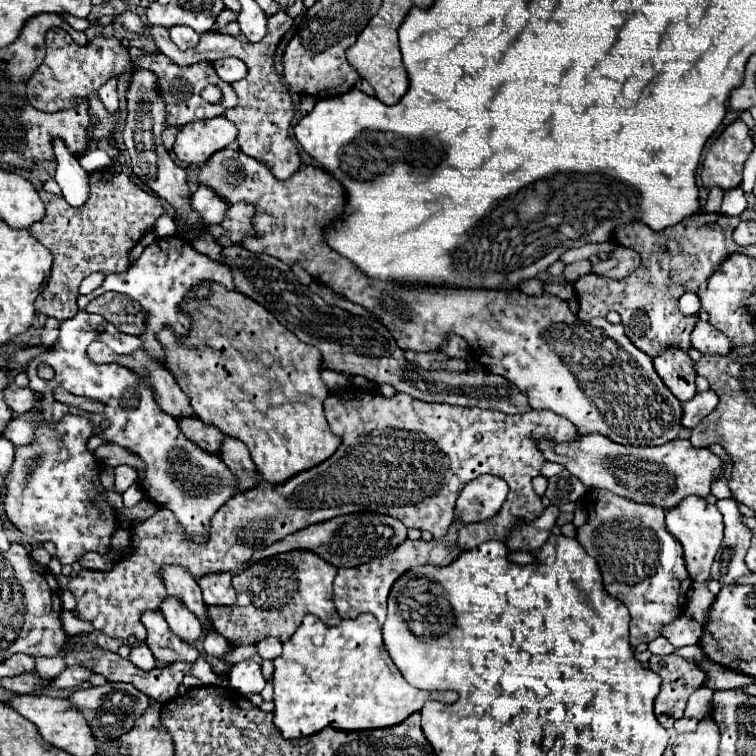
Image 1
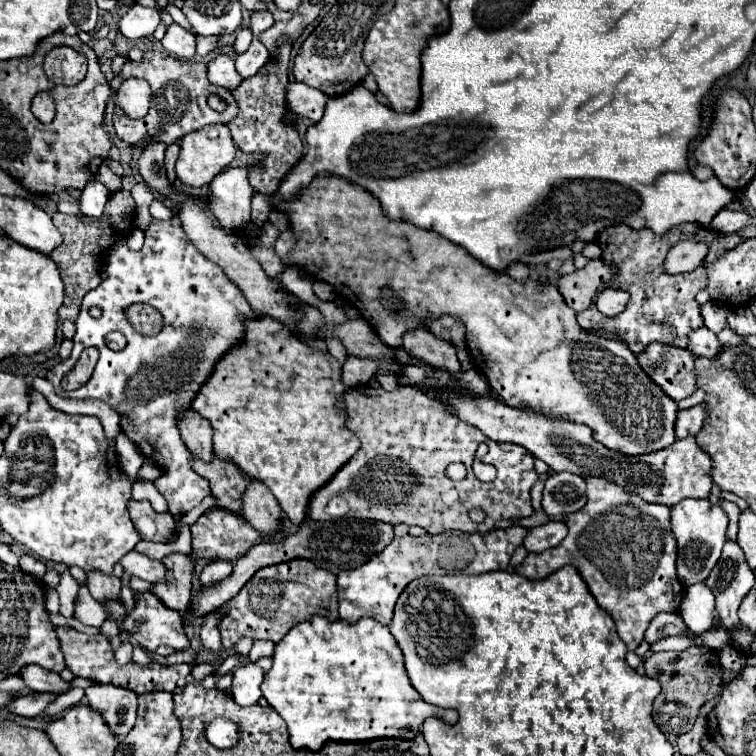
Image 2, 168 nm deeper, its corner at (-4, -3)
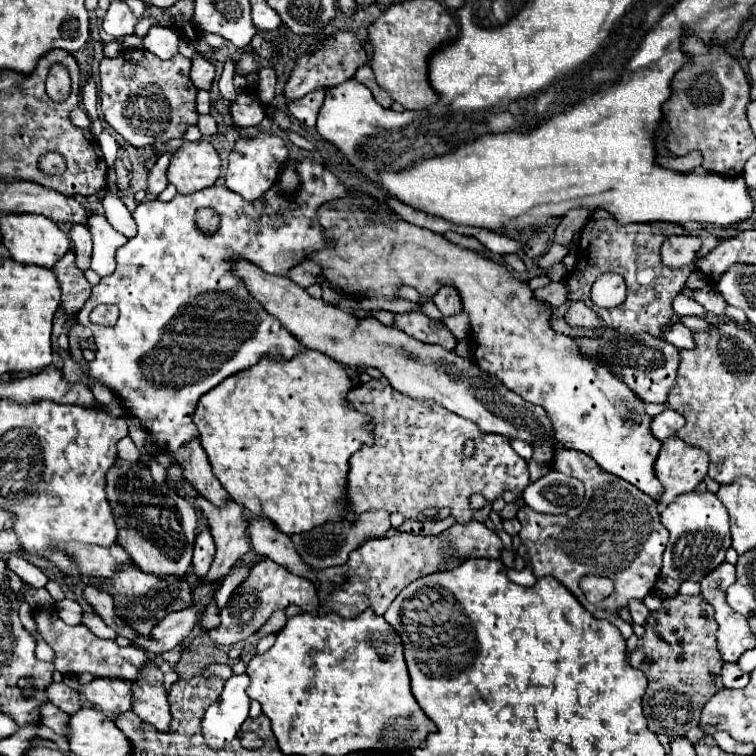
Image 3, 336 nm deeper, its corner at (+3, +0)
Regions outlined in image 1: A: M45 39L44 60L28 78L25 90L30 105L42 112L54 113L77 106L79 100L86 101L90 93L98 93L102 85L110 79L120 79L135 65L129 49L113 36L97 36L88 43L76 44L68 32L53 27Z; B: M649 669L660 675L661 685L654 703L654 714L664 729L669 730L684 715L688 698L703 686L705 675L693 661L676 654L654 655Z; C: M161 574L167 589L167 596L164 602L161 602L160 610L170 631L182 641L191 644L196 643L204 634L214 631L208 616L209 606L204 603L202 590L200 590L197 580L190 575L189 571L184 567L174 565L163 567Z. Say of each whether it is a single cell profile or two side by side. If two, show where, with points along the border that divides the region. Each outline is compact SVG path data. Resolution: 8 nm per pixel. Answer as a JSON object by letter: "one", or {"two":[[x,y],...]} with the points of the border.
{"A":"one","B":"one","C":{"two":[[167,596],[175,596],[200,621],[204,633]]}}

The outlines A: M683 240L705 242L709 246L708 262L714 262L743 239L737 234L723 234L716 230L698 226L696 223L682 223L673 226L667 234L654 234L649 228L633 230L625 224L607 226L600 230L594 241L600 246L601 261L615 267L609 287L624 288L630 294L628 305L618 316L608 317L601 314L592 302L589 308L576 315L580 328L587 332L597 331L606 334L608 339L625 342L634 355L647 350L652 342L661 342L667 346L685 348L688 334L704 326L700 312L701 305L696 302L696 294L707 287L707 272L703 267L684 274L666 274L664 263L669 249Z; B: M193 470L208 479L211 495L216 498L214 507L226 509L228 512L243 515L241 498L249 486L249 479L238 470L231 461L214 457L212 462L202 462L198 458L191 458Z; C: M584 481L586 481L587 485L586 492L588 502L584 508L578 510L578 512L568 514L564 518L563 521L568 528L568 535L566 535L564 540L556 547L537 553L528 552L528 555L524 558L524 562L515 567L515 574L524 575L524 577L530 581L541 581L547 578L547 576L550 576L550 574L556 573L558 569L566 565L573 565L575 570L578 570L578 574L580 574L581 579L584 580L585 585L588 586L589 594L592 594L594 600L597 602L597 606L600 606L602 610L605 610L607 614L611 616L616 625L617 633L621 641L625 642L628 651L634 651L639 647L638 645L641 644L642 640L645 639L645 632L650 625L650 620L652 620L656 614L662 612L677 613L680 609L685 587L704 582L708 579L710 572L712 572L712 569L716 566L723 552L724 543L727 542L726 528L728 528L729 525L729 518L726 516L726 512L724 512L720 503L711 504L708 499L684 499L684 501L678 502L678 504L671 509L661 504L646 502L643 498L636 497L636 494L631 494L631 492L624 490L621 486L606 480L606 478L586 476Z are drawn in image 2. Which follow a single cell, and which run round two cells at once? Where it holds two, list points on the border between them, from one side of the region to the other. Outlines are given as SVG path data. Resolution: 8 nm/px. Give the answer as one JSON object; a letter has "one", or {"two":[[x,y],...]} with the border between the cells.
{"A":"one","B":"one","C":{"two":[[671,509],[670,531],[676,543],[675,572],[684,587]]}}

